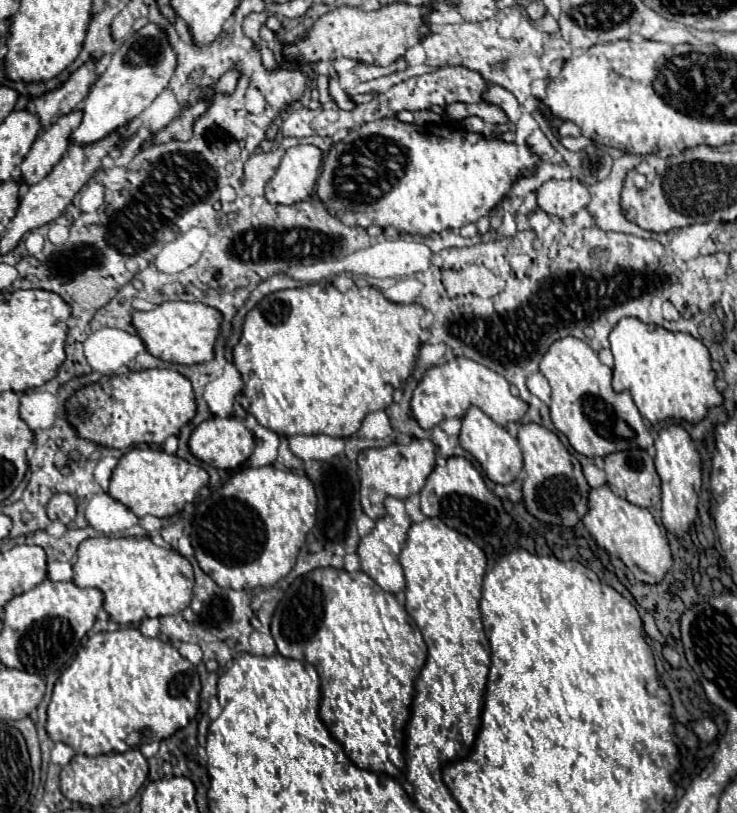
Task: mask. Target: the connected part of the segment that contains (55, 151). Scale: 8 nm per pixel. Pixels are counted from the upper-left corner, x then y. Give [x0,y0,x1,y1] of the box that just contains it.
[19,111,81,185]

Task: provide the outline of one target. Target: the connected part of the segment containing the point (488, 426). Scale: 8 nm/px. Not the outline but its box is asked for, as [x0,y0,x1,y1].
[459,407,523,485]

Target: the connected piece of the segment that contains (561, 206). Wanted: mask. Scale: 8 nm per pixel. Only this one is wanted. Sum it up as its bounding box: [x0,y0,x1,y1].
[537,179,589,219]

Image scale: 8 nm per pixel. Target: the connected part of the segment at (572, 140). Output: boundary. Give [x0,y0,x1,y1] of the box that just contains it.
[561,135,593,151]

